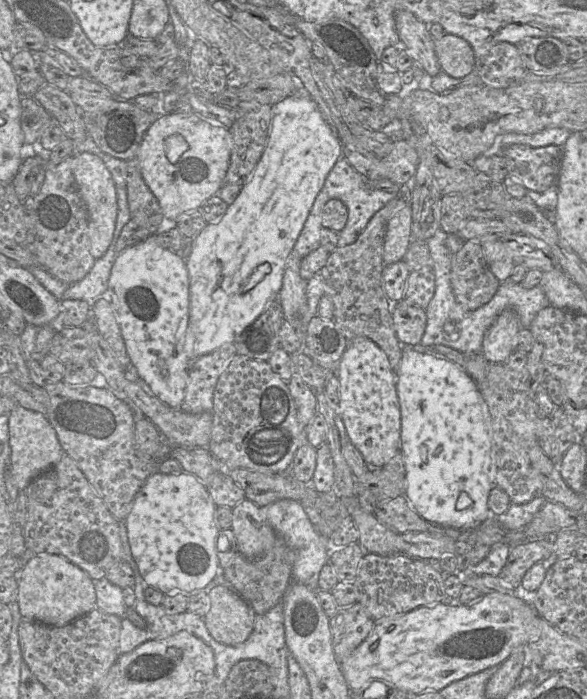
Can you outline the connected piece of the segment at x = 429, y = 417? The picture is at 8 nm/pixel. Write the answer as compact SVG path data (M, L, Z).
M403 346L396 371L400 407L400 451L405 465L404 495L427 522L456 529L476 529L491 519L488 496L494 486L489 477L490 415L476 382L446 357Z

